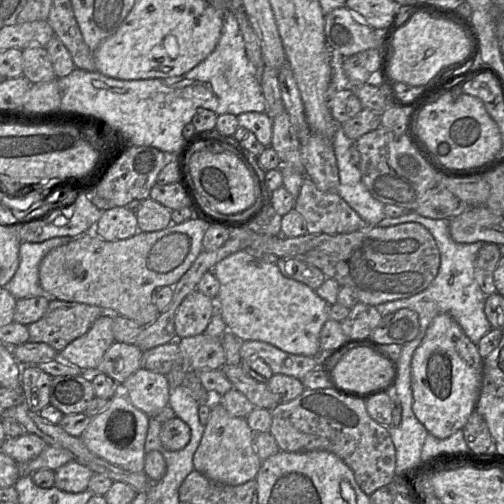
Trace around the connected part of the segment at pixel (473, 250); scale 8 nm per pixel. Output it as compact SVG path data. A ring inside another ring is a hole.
M407 212L398 217L398 225L407 222L417 222L432 234L440 252L440 267L437 276L425 289L426 291L412 299L401 299L399 303L408 305L408 309L418 314L420 326L418 334L423 334L422 338L425 337L428 326L437 315L448 314L460 325L468 338L478 345L481 338L492 329L484 310L487 296L481 291L474 273L478 251L485 242L455 242L449 232L449 219L432 219L416 212Z

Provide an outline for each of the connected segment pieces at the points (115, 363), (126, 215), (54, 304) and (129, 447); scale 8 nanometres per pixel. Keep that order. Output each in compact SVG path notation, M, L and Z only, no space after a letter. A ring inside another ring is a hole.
M115 341L97 366L97 372L108 375L121 386L142 367L143 353L135 344Z
M113 207L105 211L101 211L101 216L99 220L96 222L96 225L93 231L87 233L94 233L99 238L105 241L116 241L116 240L124 240L134 236L138 232L138 223L137 217L131 211L129 211L126 207Z
M50 298L45 314L28 325L29 342L46 343L57 352L83 336L102 316L102 308Z
M123 393L113 396L108 406L94 416L81 440L98 457L131 472L144 472L144 444L150 417L131 404Z

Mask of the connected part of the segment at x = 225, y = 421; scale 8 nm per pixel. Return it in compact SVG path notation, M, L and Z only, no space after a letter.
M215 398L211 407L201 442L193 456L194 469L215 483L230 486L238 486L255 479L262 461L254 447L254 432L245 418L229 414Z

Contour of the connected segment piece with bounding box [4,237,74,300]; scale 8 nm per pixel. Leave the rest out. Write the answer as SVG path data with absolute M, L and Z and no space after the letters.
M54 237L41 243L21 242L19 265L12 279L4 286L16 299L47 297L39 282L39 266L44 256L52 249L74 238Z

